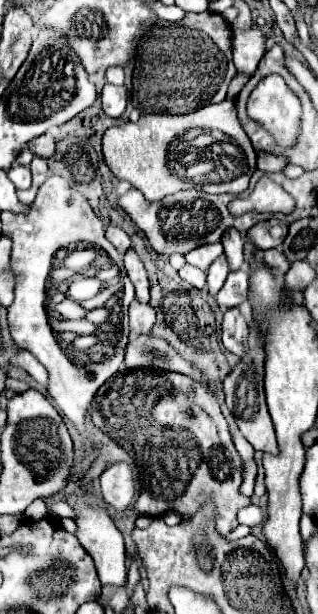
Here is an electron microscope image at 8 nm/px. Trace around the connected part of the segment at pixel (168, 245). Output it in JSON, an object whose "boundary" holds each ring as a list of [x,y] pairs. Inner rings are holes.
{"boundary":[[[129,189],[125,195],[121,195],[117,199],[117,205],[145,233],[145,237],[155,253],[167,253],[167,255],[181,253],[181,255],[185,255],[191,249],[197,249],[199,245],[221,241],[225,247],[225,257],[229,261],[229,269],[237,271],[245,263],[245,257],[243,257],[245,241],[243,241],[241,233],[245,233],[249,227],[259,223],[261,213],[245,213],[241,217],[233,217],[227,211],[227,203],[231,199],[235,199],[235,197],[233,195],[209,195],[203,191],[179,191],[173,197],[165,197],[157,203],[147,203],[145,197],[141,195],[141,191]],[[221,235],[223,235],[223,239],[221,239]]]}

